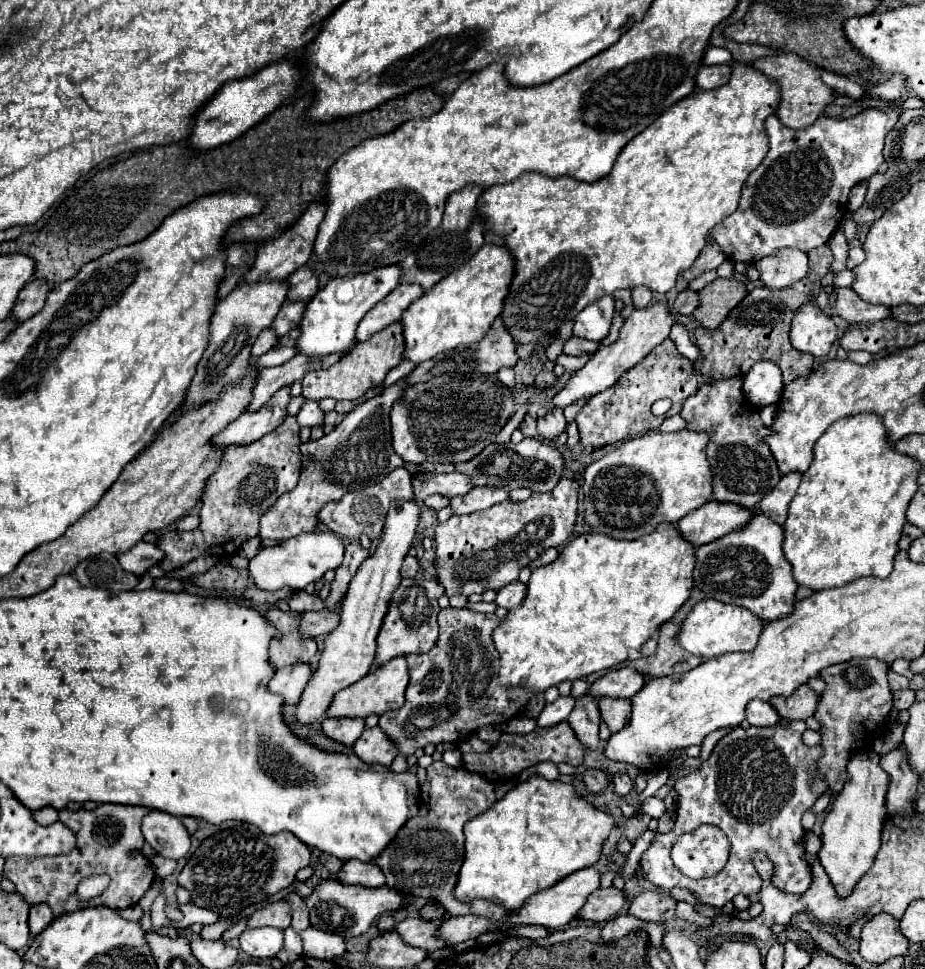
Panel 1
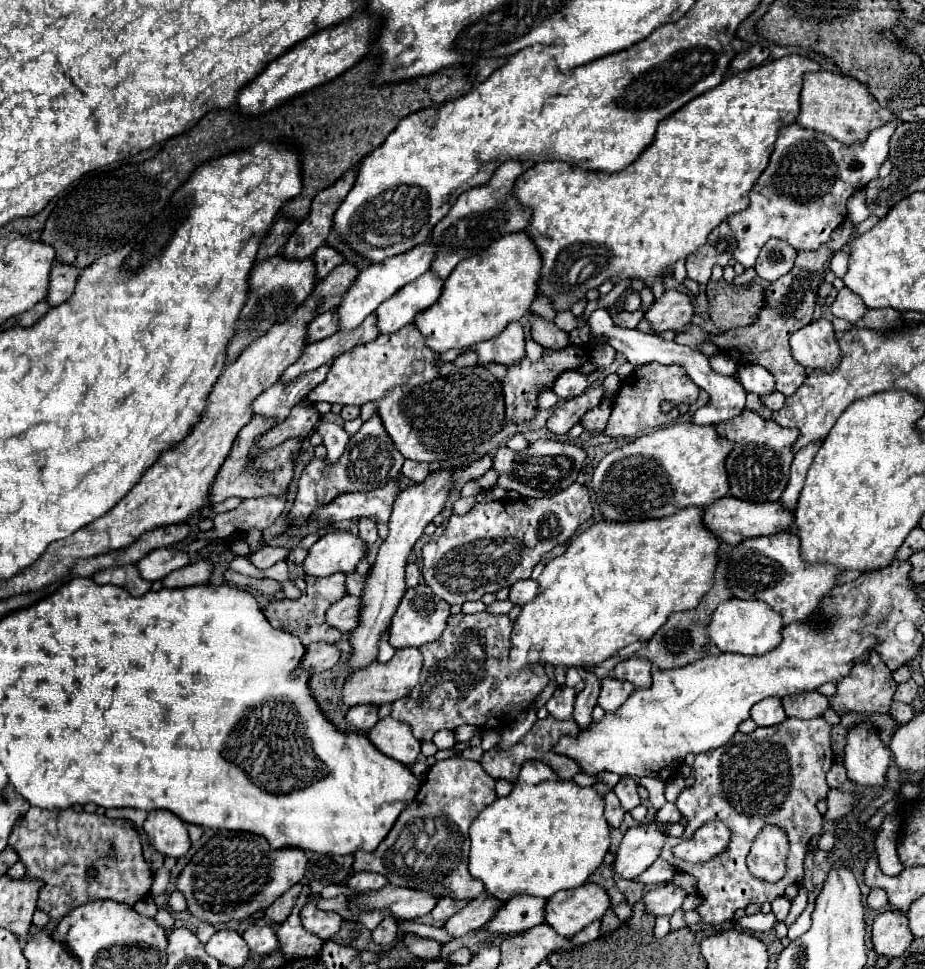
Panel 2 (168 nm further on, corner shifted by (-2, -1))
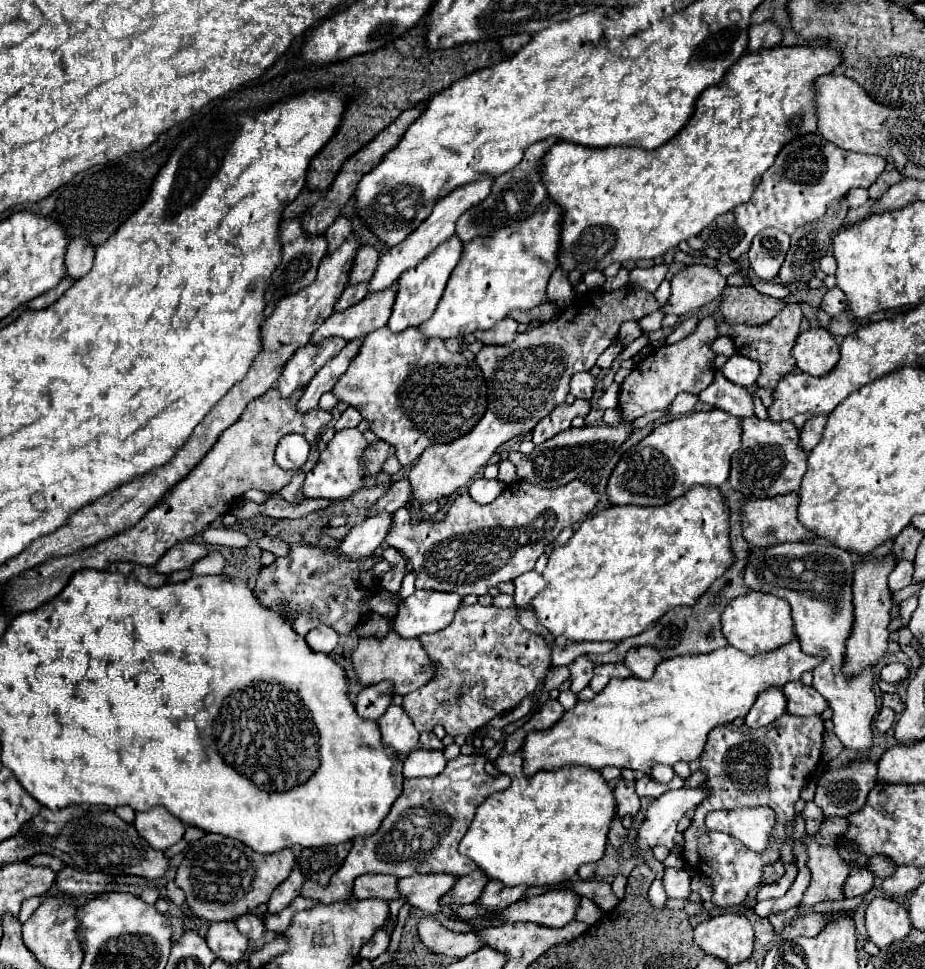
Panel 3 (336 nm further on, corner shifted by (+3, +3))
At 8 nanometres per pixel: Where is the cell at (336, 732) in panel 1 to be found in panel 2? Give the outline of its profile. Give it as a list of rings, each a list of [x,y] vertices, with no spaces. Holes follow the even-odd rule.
[[[360,704],[358,708],[350,708],[346,714],[346,720],[352,730],[370,730],[380,718],[378,718],[378,706],[376,704]]]

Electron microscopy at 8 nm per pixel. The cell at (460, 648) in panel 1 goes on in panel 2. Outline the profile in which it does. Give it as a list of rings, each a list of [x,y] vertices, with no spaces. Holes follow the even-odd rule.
[[[452,614],[438,642],[420,648],[424,656],[420,682],[408,696],[392,704],[392,716],[410,724],[414,736],[424,742],[432,740],[442,728],[456,730],[464,724],[476,728],[502,726],[504,720],[526,710],[548,684],[548,676],[544,668],[510,672],[506,662],[512,626],[510,618],[502,614]]]

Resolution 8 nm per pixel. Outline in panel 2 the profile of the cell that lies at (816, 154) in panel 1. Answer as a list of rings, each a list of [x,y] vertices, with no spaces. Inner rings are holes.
[[[890,122],[890,124],[870,132],[866,142],[850,144],[850,146],[846,146],[826,134],[818,134],[814,130],[800,128],[798,124],[790,124],[790,126],[780,128],[776,148],[770,156],[770,164],[762,172],[762,176],[756,180],[754,188],[750,190],[750,206],[728,218],[728,224],[738,240],[738,246],[734,250],[736,262],[740,262],[744,268],[752,268],[758,258],[760,248],[770,238],[786,240],[796,250],[816,250],[820,244],[828,242],[832,230],[836,226],[840,226],[846,218],[848,198],[856,190],[862,190],[870,180],[878,178],[878,170],[888,158],[888,142],[890,142],[890,136],[894,134],[894,128],[896,126]]]

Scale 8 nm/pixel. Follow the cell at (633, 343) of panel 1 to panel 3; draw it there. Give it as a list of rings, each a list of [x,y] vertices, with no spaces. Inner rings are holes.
[[[705,264],[687,266],[673,278],[673,294],[659,310],[679,318],[691,316],[701,306],[715,300],[723,292],[725,284],[725,276]]]

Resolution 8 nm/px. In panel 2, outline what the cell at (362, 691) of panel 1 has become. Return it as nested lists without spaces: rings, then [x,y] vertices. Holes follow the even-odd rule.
[[[400,648],[392,656],[390,662],[380,664],[372,662],[366,668],[356,670],[354,674],[348,676],[342,688],[342,700],[346,706],[358,706],[358,704],[390,704],[394,700],[400,700],[402,696],[410,694],[412,688],[420,680],[420,670],[422,670],[422,654],[418,648]]]

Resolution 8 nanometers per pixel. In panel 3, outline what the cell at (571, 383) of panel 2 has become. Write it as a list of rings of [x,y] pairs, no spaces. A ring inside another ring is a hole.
[[[589,372],[573,374],[569,386],[571,386],[571,394],[575,398],[583,398],[583,400],[591,400],[593,394],[597,392],[597,380]]]

